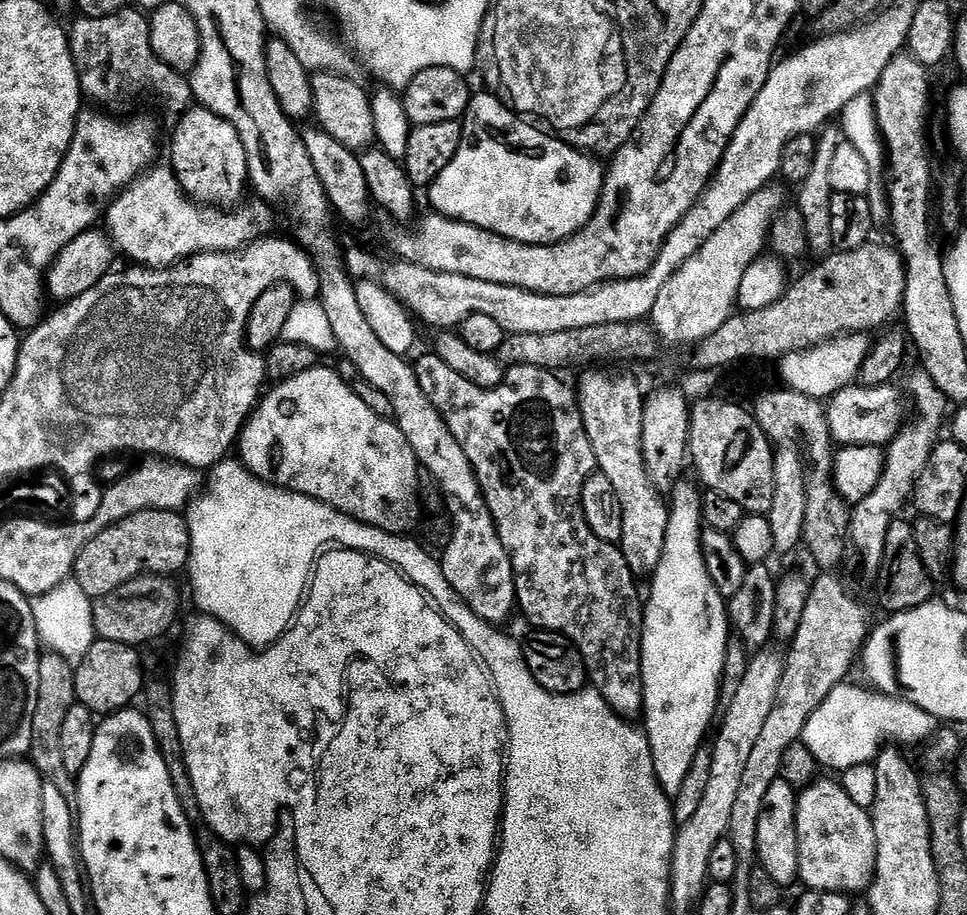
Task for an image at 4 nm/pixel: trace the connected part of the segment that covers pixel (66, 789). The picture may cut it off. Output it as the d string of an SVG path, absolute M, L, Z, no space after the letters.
M44 654L40 658L40 689L38 690L38 706L34 710L32 723L31 763L35 764L45 781L55 784L62 790L63 797L70 804L72 812L79 813L78 783L66 770L66 762L62 758L62 722L66 722L66 714L70 714L70 706L78 703L76 698L76 673L73 665L55 654Z

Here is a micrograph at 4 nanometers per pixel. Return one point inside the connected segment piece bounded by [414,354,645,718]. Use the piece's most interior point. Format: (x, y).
(526, 441)

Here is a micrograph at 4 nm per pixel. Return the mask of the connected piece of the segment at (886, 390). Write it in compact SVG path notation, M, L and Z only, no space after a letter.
M895 383L866 388L853 384L838 391L826 404L827 424L833 441L840 446L878 444L887 446L905 427L904 398Z

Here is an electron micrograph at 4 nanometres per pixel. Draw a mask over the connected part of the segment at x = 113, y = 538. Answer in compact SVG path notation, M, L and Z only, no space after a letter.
M142 510L109 525L81 550L74 579L91 598L103 598L126 582L153 570L162 576L183 573L187 569L188 551L191 549L188 522L179 511Z

